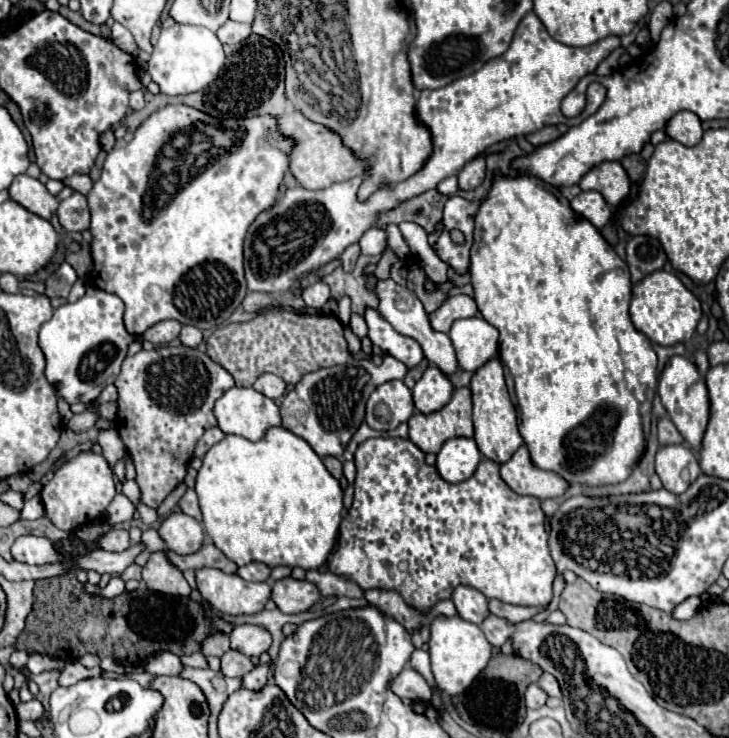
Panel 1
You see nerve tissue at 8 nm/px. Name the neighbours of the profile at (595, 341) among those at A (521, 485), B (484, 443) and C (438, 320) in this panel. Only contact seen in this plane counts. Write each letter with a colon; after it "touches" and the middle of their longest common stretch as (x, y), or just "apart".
A: touches (543, 468)
B: touches (510, 399)
C: touches (476, 303)

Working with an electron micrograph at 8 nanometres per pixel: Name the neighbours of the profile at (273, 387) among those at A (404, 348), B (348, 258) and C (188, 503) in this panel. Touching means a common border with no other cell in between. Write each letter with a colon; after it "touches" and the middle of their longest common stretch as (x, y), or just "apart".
A: apart
B: apart
C: apart

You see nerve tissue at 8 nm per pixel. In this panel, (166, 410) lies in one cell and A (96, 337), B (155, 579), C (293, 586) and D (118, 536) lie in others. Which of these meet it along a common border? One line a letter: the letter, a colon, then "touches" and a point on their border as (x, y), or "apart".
A: touches (120, 369)
B: apart
C: apart
D: apart

